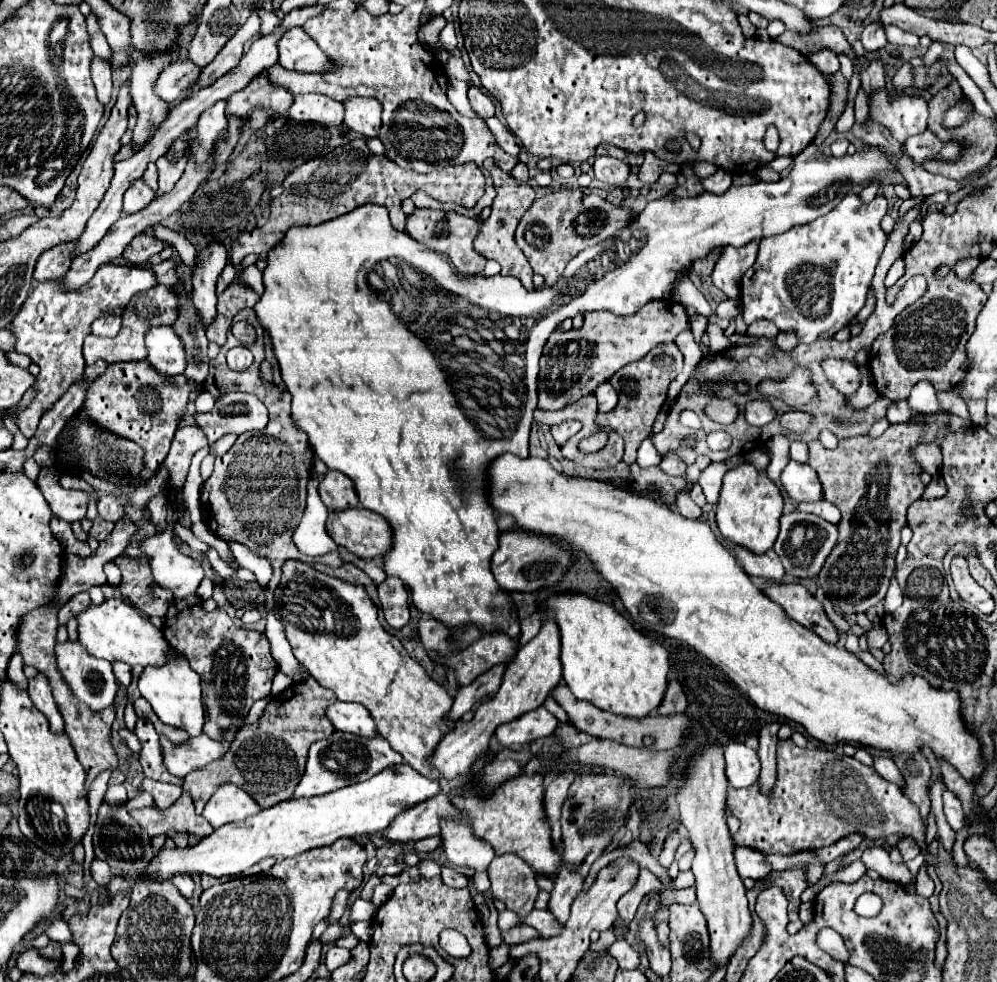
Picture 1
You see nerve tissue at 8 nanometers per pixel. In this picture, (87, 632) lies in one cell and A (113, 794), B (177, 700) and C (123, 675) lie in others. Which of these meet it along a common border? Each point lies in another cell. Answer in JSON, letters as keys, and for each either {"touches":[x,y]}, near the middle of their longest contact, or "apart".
{"A":"apart","B":{"touches":[160,665]},"C":{"touches":[122,662]}}

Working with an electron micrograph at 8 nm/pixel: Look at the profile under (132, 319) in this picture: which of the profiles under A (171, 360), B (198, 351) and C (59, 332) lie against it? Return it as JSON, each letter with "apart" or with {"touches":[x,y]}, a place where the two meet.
{"A":{"touches":[145,334]},"B":{"touches":[177,306]},"C":{"touches":[134,295]}}

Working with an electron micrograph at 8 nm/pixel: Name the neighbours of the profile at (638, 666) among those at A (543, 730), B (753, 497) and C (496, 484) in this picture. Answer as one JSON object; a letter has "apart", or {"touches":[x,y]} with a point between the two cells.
{"A":"apart","B":"apart","C":{"touches":[637,626]}}

